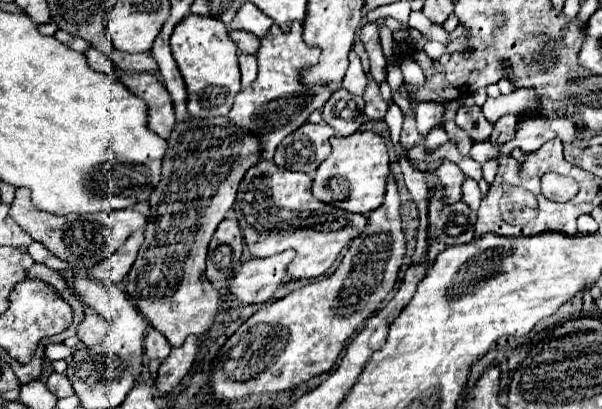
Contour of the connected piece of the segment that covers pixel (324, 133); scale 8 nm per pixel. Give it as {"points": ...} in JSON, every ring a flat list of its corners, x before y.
{"points":[[303,124,277,146,273,162,293,172,311,174,331,154,331,136,333,130,327,124]]}

